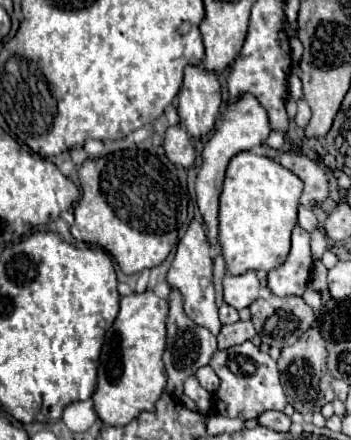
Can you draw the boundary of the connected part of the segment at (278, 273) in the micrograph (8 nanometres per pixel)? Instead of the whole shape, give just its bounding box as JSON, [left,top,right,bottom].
[267,226,313,296]

